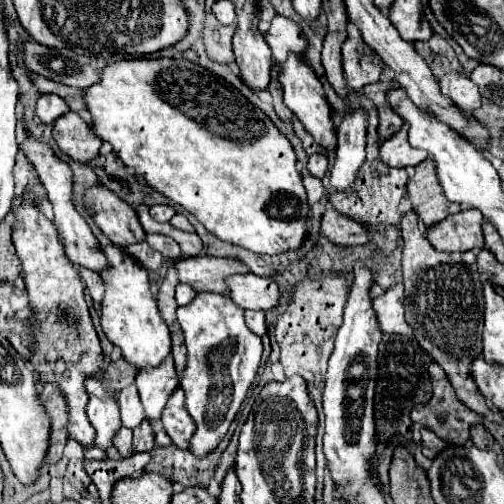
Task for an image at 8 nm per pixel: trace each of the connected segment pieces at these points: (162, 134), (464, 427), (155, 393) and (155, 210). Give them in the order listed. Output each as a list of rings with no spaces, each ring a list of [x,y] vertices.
[[[160,57],[160,59],[122,59],[116,63],[110,63],[102,69],[100,81],[84,91],[84,103],[92,115],[90,127],[92,127],[94,135],[100,137],[102,141],[110,143],[116,157],[122,159],[126,167],[132,167],[138,175],[142,175],[154,191],[162,193],[172,203],[182,205],[218,239],[246,247],[254,253],[268,253],[268,255],[288,251],[288,249],[298,249],[302,245],[304,235],[310,227],[310,221],[308,221],[310,207],[306,201],[306,189],[302,187],[302,177],[296,171],[294,149],[292,149],[290,141],[274,127],[274,123],[258,107],[248,103],[248,99],[234,85],[226,83],[224,79],[212,75],[208,69],[196,65],[194,61],[188,61],[188,59],[166,59],[166,57]]]
[[[430,363],[428,375],[430,375],[430,383],[432,383],[432,397],[430,397],[430,401],[426,405],[420,405],[420,409],[414,409],[412,411],[412,419],[418,421],[422,427],[432,429],[440,439],[450,441],[450,443],[456,443],[456,445],[464,445],[468,441],[468,437],[470,437],[468,435],[470,433],[470,425],[482,423],[484,417],[478,415],[478,413],[472,413],[466,405],[462,405],[456,399],[452,385],[446,381],[444,371],[436,363]]]
[[[168,357],[168,361],[156,369],[140,369],[136,375],[136,387],[146,411],[146,419],[160,419],[168,397],[178,387],[172,357]]]
[[[152,205],[150,215],[152,215],[152,219],[164,223],[164,221],[170,221],[176,215],[176,211],[170,205]]]

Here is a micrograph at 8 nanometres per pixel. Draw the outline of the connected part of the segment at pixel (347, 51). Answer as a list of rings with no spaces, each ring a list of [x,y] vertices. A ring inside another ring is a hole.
[[[346,39],[342,45],[342,67],[344,67],[344,79],[346,85],[352,91],[360,91],[368,83],[376,83],[380,79],[380,73],[384,71],[384,63],[360,41]],[[354,53],[354,57],[352,57]]]

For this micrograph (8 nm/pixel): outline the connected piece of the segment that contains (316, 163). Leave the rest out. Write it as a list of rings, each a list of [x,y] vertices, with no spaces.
[[[312,155],[308,161],[308,171],[310,175],[322,179],[328,173],[328,159],[324,155]]]

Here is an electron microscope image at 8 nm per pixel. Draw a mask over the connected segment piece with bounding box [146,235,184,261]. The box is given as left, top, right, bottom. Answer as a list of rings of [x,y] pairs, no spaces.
[[[146,235],[146,241],[148,241],[148,245],[150,245],[152,249],[160,251],[166,259],[178,261],[178,259],[184,257],[182,251],[180,251],[180,247],[178,247],[178,243],[176,243],[172,237],[164,237],[164,235]]]

